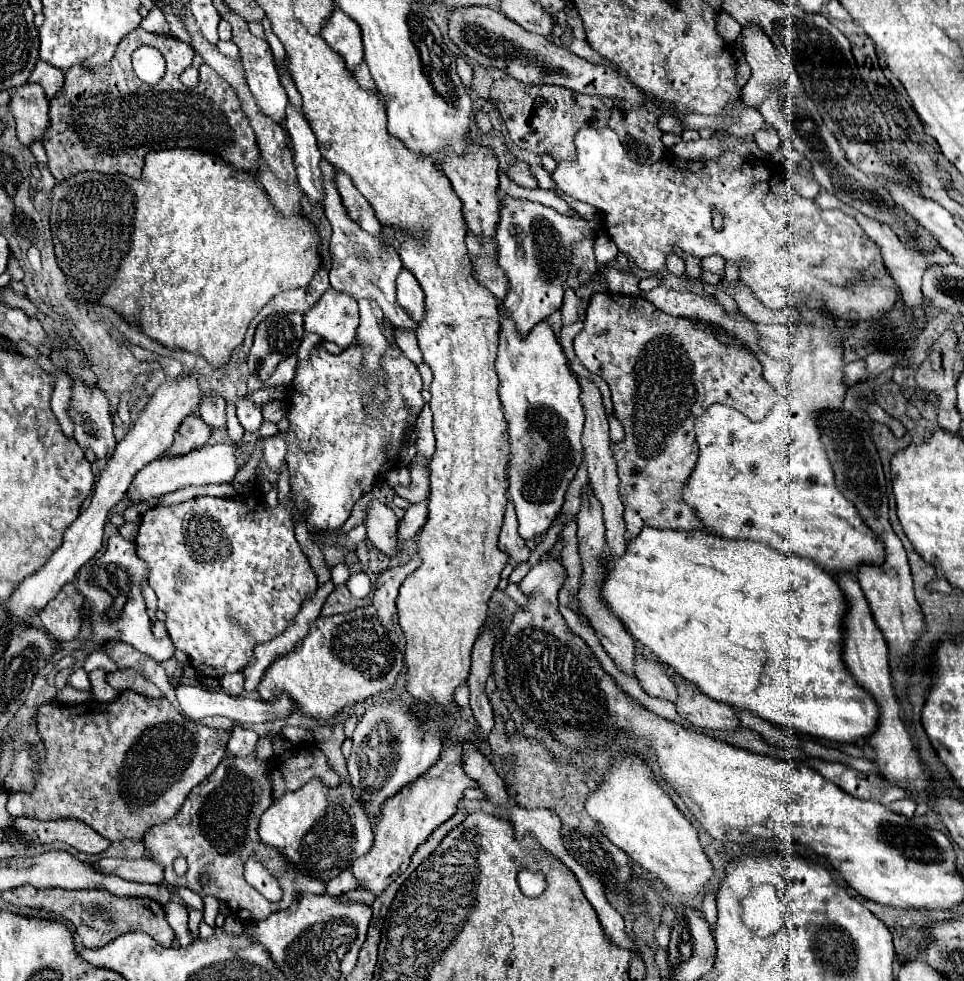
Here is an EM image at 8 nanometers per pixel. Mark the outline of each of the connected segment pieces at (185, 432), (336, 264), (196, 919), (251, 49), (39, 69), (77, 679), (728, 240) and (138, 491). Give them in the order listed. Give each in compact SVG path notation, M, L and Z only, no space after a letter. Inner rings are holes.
M187 415L179 425L173 441L209 441L211 427L197 415Z
M327 159L319 161L321 167L321 177L323 177L323 209L325 217L329 219L333 227L333 237L331 237L331 271L329 271L329 281L331 287L343 293L353 295L355 299L371 297L377 301L377 305L383 309L383 313L391 319L393 327L401 325L405 329L417 329L417 323L409 319L405 309L399 309L395 303L395 279L397 273L401 271L401 259L397 257L397 251L391 249L391 245L385 245L379 237L373 237L365 233L345 211L341 203L341 195L335 187L335 165L331 165Z
M189 907L189 933L191 933L191 937L199 935L199 923L201 921L203 921L203 913Z
M229 13L227 19L233 25L233 41L239 47L241 61L243 61L245 75L247 75L247 83L249 83L249 89L253 91L255 99L257 99L259 109L265 115L269 115L275 123L283 123L285 121L285 107L287 107L287 93L285 93L283 85L279 83L279 75L277 75L277 69L275 69L275 63L273 63L273 53L269 49L269 43L265 39L259 39L255 35L251 35L247 23L241 17L231 17L231 13Z
M39 59L33 73L31 73L31 77L29 77L29 81L39 83L45 89L45 95L51 99L63 85L63 71Z
M77 669L71 677L69 677L69 685L73 685L75 689L91 689L89 677L85 673L85 669Z
M605 127L605 129L581 129L581 131L577 133L577 137L575 137L575 147L577 147L577 153L579 153L577 161L573 161L573 163L559 161L555 173L551 173L553 181L555 181L557 187L559 187L561 191L565 191L567 195L571 195L571 197L575 197L575 199L579 199L579 201L585 201L585 203L595 205L595 207L603 213L607 231L609 231L611 239L617 243L619 251L625 253L625 255L629 255L629 257L633 257L635 263L637 263L641 269L649 271L649 273L659 273L659 271L663 271L663 269L665 269L665 259L667 259L667 255L673 253L673 245L677 245L677 247L681 247L685 253L691 253L691 255L701 257L701 259L717 253L717 255L721 255L723 259L735 261L735 263L739 265L739 269L741 269L741 281L743 281L745 285L749 285L749 287L755 291L757 299L759 299L765 307L769 307L769 309L781 309L781 307L785 307L785 305L787 305L787 297L789 297L791 291L801 291L801 293L805 293L805 295L809 297L809 301L817 301L819 297L823 297L823 299L827 301L827 303L823 303L823 307L825 307L827 311L831 309L829 313L833 313L835 319L839 319L839 317L841 317L841 319L875 319L875 317L887 313L887 311L893 307L893 303L897 301L899 289L897 289L895 281L893 281L893 279L887 275L887 271L885 271L885 265L883 265L883 257L881 257L879 247L865 235L865 231L861 229L861 225L859 225L851 215L845 215L841 209L819 209L813 199L803 199L803 197L799 197L797 193L793 193L793 189L789 189L789 187L783 183L783 173L781 173L781 169L779 169L777 165L769 163L769 161L759 161L759 159L745 161L739 169L733 169L733 171L723 169L715 159L703 163L703 161L699 161L699 159L697 159L697 161L685 161L685 159L677 159L677 157L665 157L665 159L661 159L661 161L657 161L657 163L653 163L653 165L639 165L639 163L633 163L633 161L627 157L625 147L621 145L617 133L615 133L613 129L609 129L609 127ZM713 209L721 211L721 215L723 215L723 229L721 229L721 231L715 231L713 225L711 225L711 221L713 221Z
M207 445L203 449L195 449L187 455L173 457L173 459L157 459L145 465L141 471L135 473L129 489L127 499L137 505L145 503L151 497L161 497L165 493L177 491L185 485L209 485L209 483L231 483L239 467L235 465L235 445Z

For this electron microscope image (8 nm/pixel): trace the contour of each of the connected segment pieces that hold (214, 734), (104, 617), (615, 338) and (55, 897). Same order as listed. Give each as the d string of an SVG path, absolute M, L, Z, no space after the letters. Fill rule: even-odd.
M123 691L111 703L85 701L79 705L45 703L39 707L37 729L47 749L41 775L31 795L13 793L7 811L13 817L65 819L75 817L93 827L109 841L137 839L141 841L149 827L173 817L183 805L189 791L201 783L225 755L231 731L211 729L181 715L167 699L147 699L135 691Z
M113 535L109 539L109 551L103 555L103 561L91 559L85 563L77 575L77 587L87 601L87 609L91 611L93 625L93 643L119 639L123 643L133 645L141 653L153 657L155 661L167 661L173 657L175 647L169 639L155 639L149 629L149 617L145 609L145 599L141 595L141 583L149 577L149 565L137 557L135 543L123 539L121 535Z
M595 293L589 301L589 307L587 307L587 317L585 317L585 323L583 323L583 329L581 333L575 337L575 353L577 357L581 359L581 363L591 371L591 373L597 373L605 379L605 383L609 385L611 389L611 399L615 403L615 415L617 419L621 421L623 429L625 429L625 437L623 441L619 443L613 443L611 441L611 451L613 451L613 457L615 457L615 463L617 463L617 475L621 479L619 483L619 497L625 505L625 525L627 525L627 539L635 539L643 527L655 527L655 529L681 529L681 531L693 531L693 529L703 529L701 525L701 519L697 517L697 513L693 511L691 505L687 505L681 497L681 489L685 487L685 481L689 479L691 471L693 471L693 465L697 461L697 453L695 453L695 427L693 427L693 421L713 403L723 403L723 405L729 405L737 411L741 411L743 415L747 415L751 421L753 421L753 411L759 413L759 417L755 417L755 421L763 421L765 415L771 411L773 405L779 403L779 397L777 397L777 391L773 387L769 387L769 383L763 379L761 375L761 363L757 361L757 357L747 349L747 347L741 347L741 345L725 345L719 337L715 337L715 333L707 327L701 327L699 321L695 319L689 319L689 317L675 317L675 315L667 315L663 311L659 311L651 301L645 301L643 297L629 297L629 295L613 295L613 293Z
M21 885L15 887L13 891L7 891L1 895L3 899L13 901L17 907L39 907L45 911L53 911L57 915L63 915L77 927L77 939L83 947L103 947L109 941L133 933L133 931L143 931L151 935L161 947L171 947L175 939L175 931L167 923L163 907L147 897L115 897L105 889L79 889L79 891L69 891L69 889L35 889L33 885Z

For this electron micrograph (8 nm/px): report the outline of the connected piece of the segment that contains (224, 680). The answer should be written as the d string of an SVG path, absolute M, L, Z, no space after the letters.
M227 673L221 677L221 689L229 695L243 695L243 673Z

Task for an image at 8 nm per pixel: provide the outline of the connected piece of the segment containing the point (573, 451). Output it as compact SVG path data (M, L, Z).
M499 305L499 311L501 311L501 333L499 333L499 349L497 349L497 361L495 361L495 371L497 371L497 377L499 377L499 401L501 401L501 407L503 407L503 413L505 413L505 419L507 419L507 433L509 433L509 443L511 443L511 461L509 461L509 499L515 503L515 511L517 511L517 519L519 519L519 535L523 539L533 539L535 535L541 535L545 533L553 519L557 517L557 513L561 511L561 505L563 505L563 495L567 491L567 485L569 481L575 477L579 465L581 465L581 457L583 457L583 447L581 447L581 431L583 431L583 407L581 407L581 401L579 401L579 383L577 379L571 375L569 371L569 365L567 365L567 357L563 355L563 349L561 345L557 343L555 339L555 333L551 329L551 325L547 321L541 321L537 323L531 333L527 337L521 337L515 333L515 325L513 321L503 313L503 305Z

